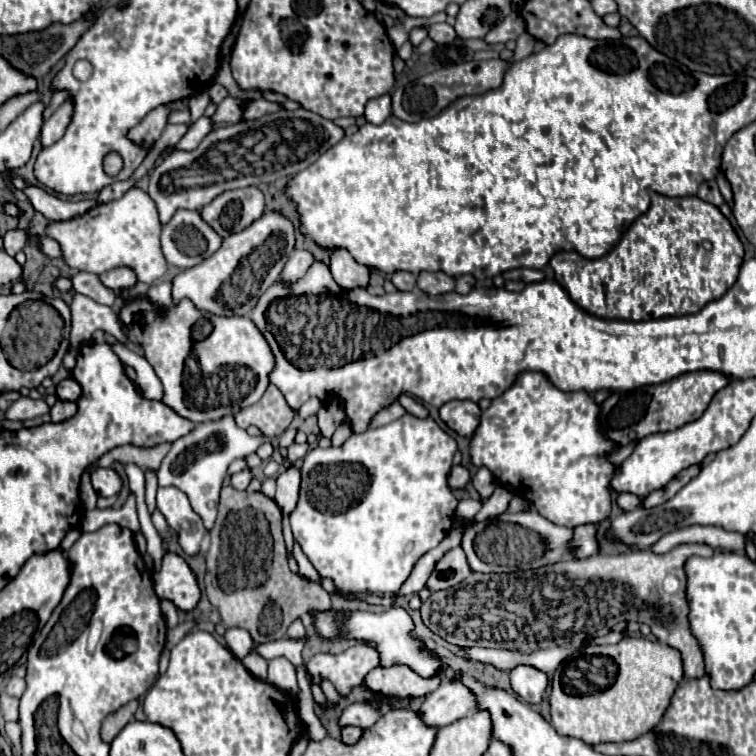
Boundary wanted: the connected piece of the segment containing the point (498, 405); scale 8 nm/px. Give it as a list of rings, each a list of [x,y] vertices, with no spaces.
[[[523,372],[517,382],[505,392],[501,394],[499,398],[495,398],[491,402],[491,406],[487,410],[483,410],[481,414],[481,424],[471,440],[471,460],[475,466],[485,466],[493,472],[495,480],[503,486],[509,486],[511,492],[515,496],[523,496],[543,518],[547,518],[549,522],[557,524],[557,526],[579,526],[579,524],[587,524],[587,522],[603,522],[607,516],[609,516],[609,510],[611,510],[611,494],[609,494],[609,480],[611,480],[611,474],[615,472],[615,466],[607,462],[607,454],[611,450],[615,450],[615,446],[611,446],[611,442],[607,442],[607,438],[603,438],[603,434],[599,434],[599,424],[597,424],[597,414],[599,414],[599,404],[593,402],[593,398],[587,394],[587,392],[561,392],[559,388],[555,388],[547,378],[545,374],[541,372]]]

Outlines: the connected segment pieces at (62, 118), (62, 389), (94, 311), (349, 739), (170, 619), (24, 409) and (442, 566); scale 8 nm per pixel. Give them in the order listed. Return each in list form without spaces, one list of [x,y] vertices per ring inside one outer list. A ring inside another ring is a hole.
[[[65,100],[63,106],[59,106],[53,112],[53,116],[43,124],[43,128],[41,128],[41,146],[47,148],[47,146],[55,144],[63,136],[69,120],[71,120],[71,102]]]
[[[67,378],[57,384],[57,398],[59,400],[75,402],[75,400],[79,400],[79,396],[81,396],[81,386],[73,378]]]
[[[75,294],[71,304],[71,346],[83,346],[83,342],[91,340],[93,330],[107,330],[107,334],[115,336],[123,346],[127,344],[127,334],[123,326],[119,326],[119,320],[109,306]]]
[[[345,726],[343,730],[341,730],[341,742],[345,742],[345,744],[355,744],[359,738],[361,738],[361,728],[357,728],[357,726]]]
[[[161,600],[161,610],[163,610],[163,616],[165,616],[166,625],[169,629],[178,625],[178,610],[173,602],[169,602],[169,600]]]
[[[29,396],[19,398],[17,402],[13,402],[9,406],[9,410],[5,412],[5,416],[9,420],[29,420],[29,418],[37,418],[41,414],[47,414],[49,406],[45,404],[45,400],[31,400]]]
[[[461,546],[449,550],[437,564],[435,570],[431,572],[429,580],[427,580],[427,588],[431,592],[437,590],[447,590],[451,586],[457,586],[459,582],[463,582],[463,578],[467,578],[471,574],[471,568],[467,564],[467,558],[461,550]]]

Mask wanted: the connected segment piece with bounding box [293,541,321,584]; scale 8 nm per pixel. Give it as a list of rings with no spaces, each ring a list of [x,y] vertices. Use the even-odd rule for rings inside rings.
[[[295,541],[295,550],[293,550],[293,554],[295,554],[295,558],[297,558],[297,562],[299,562],[299,574],[303,576],[303,578],[307,578],[309,582],[315,582],[315,584],[321,584],[321,576],[319,576],[319,572],[311,566],[311,562],[305,558],[305,554],[301,552],[301,548],[299,548],[299,544]]]

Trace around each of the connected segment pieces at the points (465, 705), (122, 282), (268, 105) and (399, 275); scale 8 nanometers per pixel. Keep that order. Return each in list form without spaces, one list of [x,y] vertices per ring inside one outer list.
[[[459,676],[443,680],[439,688],[427,694],[423,706],[419,708],[419,716],[423,722],[435,728],[443,728],[459,718],[463,718],[469,710],[477,706],[477,694],[467,688]]]
[[[111,270],[107,274],[101,274],[99,280],[103,282],[103,286],[119,292],[121,288],[127,288],[127,286],[135,286],[135,274],[131,274],[131,270]]]
[[[253,100],[245,106],[243,110],[243,118],[245,120],[251,120],[251,118],[261,118],[263,114],[269,114],[269,112],[275,112],[275,110],[281,110],[281,106],[277,102],[269,102],[269,100]]]
[[[395,272],[391,280],[397,290],[413,290],[417,284],[417,276],[411,272]]]

